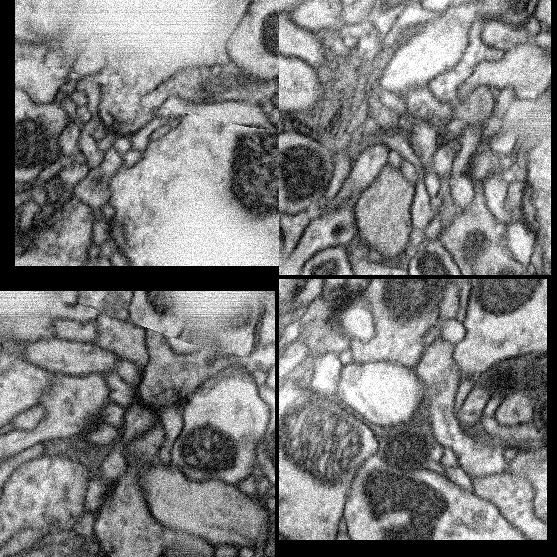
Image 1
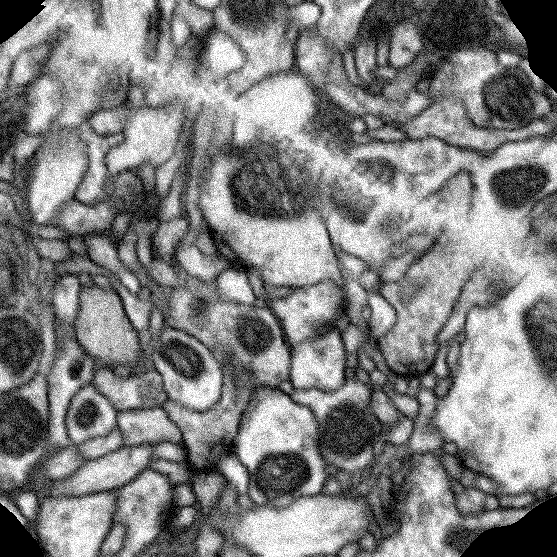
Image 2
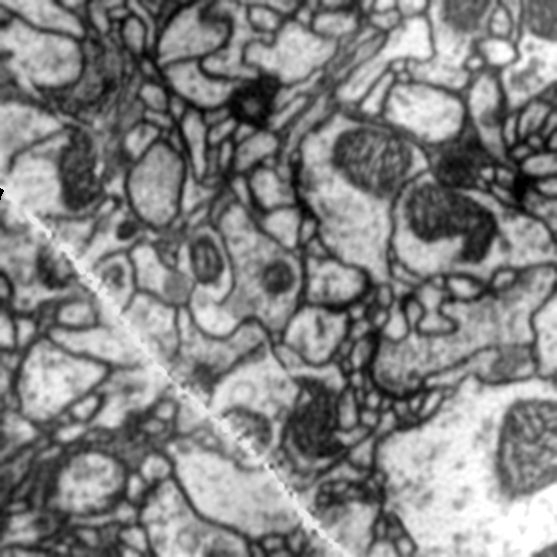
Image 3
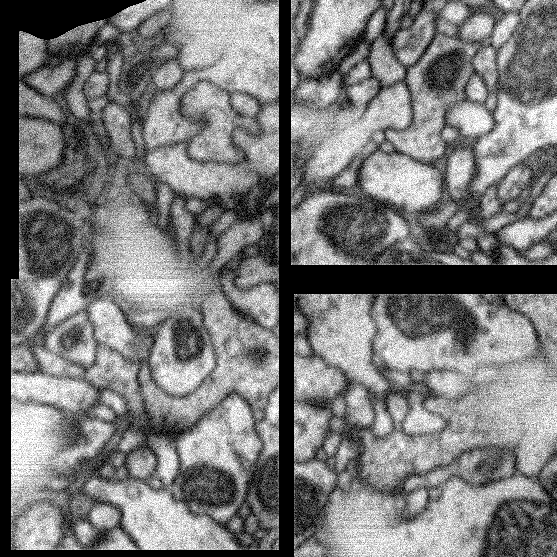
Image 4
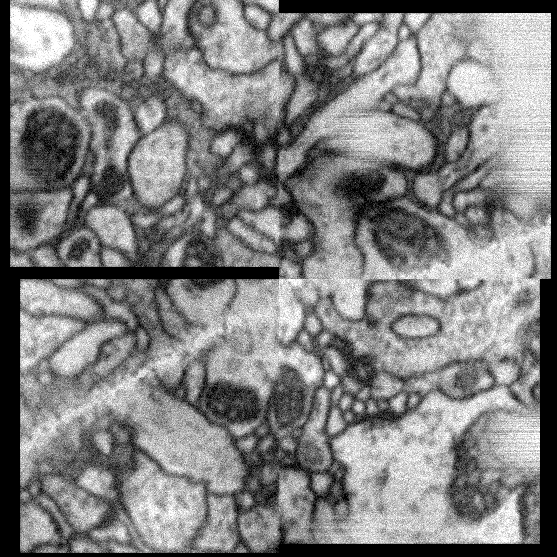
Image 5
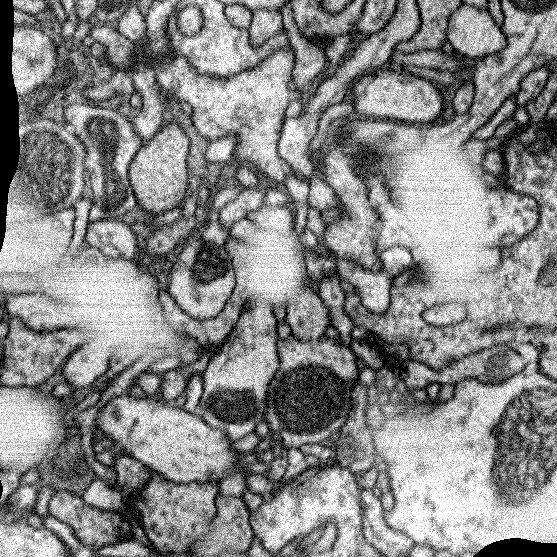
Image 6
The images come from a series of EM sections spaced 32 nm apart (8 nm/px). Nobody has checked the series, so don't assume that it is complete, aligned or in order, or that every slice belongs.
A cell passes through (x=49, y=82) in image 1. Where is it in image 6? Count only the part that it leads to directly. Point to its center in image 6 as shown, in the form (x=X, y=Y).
(x=308, y=317)

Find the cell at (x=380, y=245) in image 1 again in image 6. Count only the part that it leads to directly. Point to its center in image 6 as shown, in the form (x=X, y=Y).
(x=159, y=177)

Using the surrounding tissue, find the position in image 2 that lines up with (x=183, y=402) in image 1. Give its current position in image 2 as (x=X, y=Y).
(x=234, y=448)

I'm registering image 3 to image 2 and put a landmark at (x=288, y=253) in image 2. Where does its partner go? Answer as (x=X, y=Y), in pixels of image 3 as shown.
(x=349, y=226)

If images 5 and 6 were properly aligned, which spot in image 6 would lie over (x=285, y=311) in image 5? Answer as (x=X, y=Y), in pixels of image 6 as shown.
(x=313, y=314)

